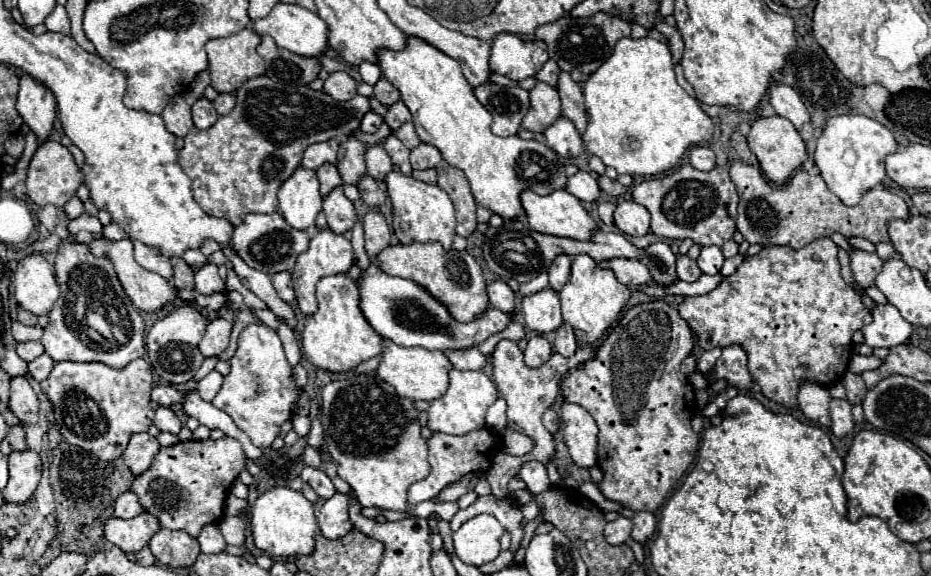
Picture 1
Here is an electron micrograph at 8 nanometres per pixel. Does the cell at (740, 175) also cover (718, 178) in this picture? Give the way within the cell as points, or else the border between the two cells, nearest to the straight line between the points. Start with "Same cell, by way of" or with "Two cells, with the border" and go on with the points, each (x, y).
Two cells, with the border (728, 168), (729, 175), (731, 176), (731, 181), (733, 181), (733, 183), (736, 185), (736, 190), (739, 198), (738, 215), (736, 220), (737, 231)

